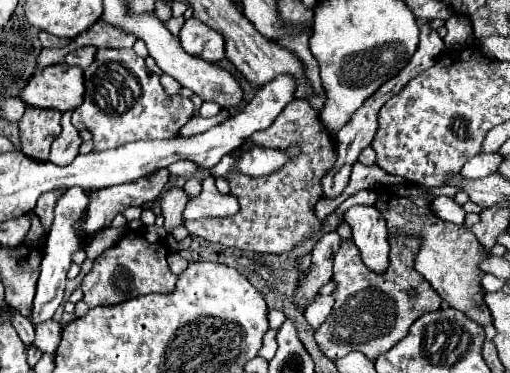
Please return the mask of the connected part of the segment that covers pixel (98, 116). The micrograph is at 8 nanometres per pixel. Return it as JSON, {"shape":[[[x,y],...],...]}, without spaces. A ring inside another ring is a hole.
{"shape":[[[97,51],[97,59],[85,69],[85,101],[73,111],[73,125],[89,129],[95,151],[105,151],[141,139],[175,139],[191,117],[193,101],[181,95],[167,95],[159,83],[159,75],[151,73],[145,59],[135,51]]]}

